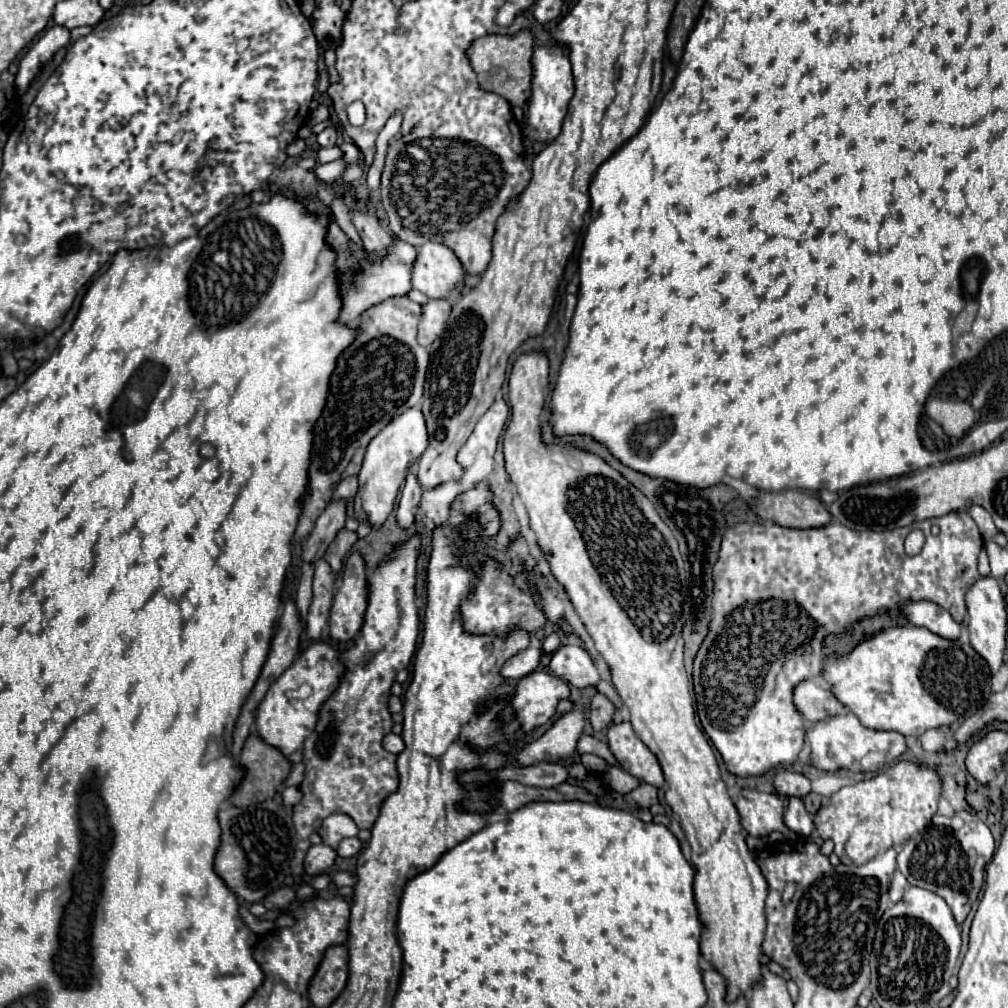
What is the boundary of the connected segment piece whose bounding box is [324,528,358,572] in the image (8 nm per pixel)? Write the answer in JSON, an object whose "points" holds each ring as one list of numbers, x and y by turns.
{"points":[[344,528,344,530,338,532,336,540,328,546,328,550,326,550,326,554,324,554,324,560,332,566,334,572,340,572,342,560,344,560,344,556,350,552,350,548,356,544,356,540,358,540,358,534]]}

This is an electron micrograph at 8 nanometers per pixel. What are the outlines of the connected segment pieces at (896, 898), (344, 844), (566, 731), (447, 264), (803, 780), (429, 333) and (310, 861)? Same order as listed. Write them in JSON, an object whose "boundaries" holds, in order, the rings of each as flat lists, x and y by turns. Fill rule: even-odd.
{"boundaries":[[[896,870,894,878,892,878,892,886,890,886,890,900,892,902,900,902,902,896,904,896,904,892,906,892,906,886,910,886,908,880,902,876,900,870]],[[344,838,344,840,338,844,338,848,336,848,338,856,342,856,342,858,356,856,360,850,362,850,362,842,360,842,358,838]],[[574,708,562,714,538,740,530,742,518,752,518,762,522,766,530,766,540,760,556,762,572,756,576,750,576,742,584,730,584,722,586,712,582,708]],[[426,242,418,248,420,256,412,270,412,286,428,298,450,298,452,292,462,292,464,276,458,256,442,244]],[[778,770,772,776,772,784,774,784,774,790,784,796,800,798,810,792,810,780,798,772,790,772,790,770]],[[430,300,422,306,420,326,418,326,418,342,422,346,430,346,436,338,446,334,446,322,450,318,450,302,448,300]],[[316,844,308,850,306,854,306,860,304,860,304,870,306,874,310,876,316,876,316,874,324,874,328,872,332,866,334,866,334,858,336,858,336,852,326,846,326,844]]]}

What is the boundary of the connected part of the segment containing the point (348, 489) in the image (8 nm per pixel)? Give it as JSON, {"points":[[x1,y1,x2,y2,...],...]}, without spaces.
{"points":[[348,476,348,478,344,478,344,480,336,486,334,498,344,498,344,500,352,502,356,492,358,492,358,476]]}

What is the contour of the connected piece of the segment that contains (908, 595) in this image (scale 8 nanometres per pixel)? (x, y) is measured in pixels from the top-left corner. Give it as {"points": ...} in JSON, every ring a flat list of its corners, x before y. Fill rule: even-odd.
{"points":[[950,512,936,520,936,524,940,526,938,536,930,532,932,520,918,524,926,534,926,544,916,556,904,552,904,538,912,526,886,532,856,532,838,522,806,530,738,522,726,528,718,562,714,564,710,634,706,634,694,658,694,692,702,728,732,774,758,776,778,764,792,764,798,758,804,748,806,720,794,710,794,686,806,678,822,676,826,660,822,644,826,636,850,636,852,624,860,618,884,614,890,606,900,606,902,602,928,600,946,608,956,622,964,620,966,590,974,578,980,578,976,562,982,550,982,536,968,512],[782,672,784,684,776,684]]}

